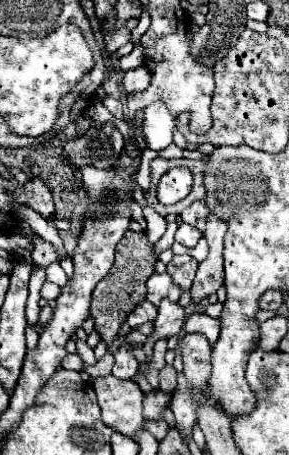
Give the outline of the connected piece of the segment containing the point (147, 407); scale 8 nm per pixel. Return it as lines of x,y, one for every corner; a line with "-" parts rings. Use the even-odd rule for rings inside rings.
158,389
152,395
146,395
144,397
144,417
158,419
162,409
166,409
170,405
170,399
172,399
172,393
162,393

